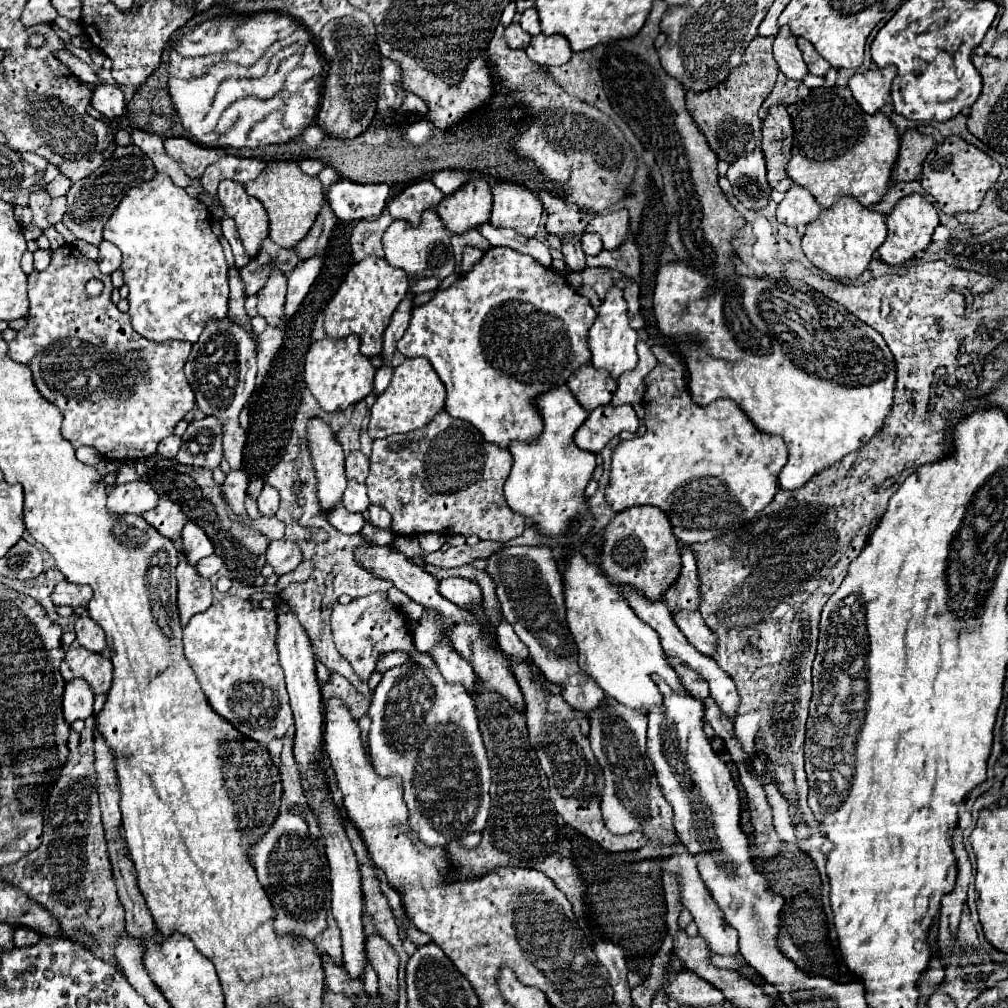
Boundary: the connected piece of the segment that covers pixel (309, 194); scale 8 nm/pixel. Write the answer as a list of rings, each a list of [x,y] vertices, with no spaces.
[[[294,161],[268,163],[268,167],[258,175],[258,179],[246,183],[246,191],[248,191],[248,195],[256,197],[264,205],[268,219],[270,219],[268,237],[284,249],[292,249],[294,245],[298,245],[298,241],[302,241],[308,235],[310,227],[314,225],[314,221],[324,205],[322,183],[316,177],[302,173],[298,169],[298,163],[294,163]]]

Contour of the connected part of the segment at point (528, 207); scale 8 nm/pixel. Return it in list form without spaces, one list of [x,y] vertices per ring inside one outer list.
[[[496,183],[492,195],[494,207],[490,225],[514,229],[526,239],[536,235],[542,217],[542,203],[536,193],[514,183]]]

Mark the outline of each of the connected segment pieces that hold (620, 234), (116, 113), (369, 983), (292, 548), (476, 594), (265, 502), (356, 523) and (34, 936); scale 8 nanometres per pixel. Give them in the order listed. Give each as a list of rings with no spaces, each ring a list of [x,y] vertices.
[[[628,209],[614,211],[610,215],[596,215],[588,225],[586,231],[594,231],[602,237],[604,249],[616,249],[620,247],[628,235],[630,235],[630,217]]]
[[[98,85],[92,95],[92,107],[108,119],[122,117],[126,113],[126,99],[122,89],[116,85]]]
[[[368,965],[366,967],[366,975],[364,975],[364,989],[370,997],[374,997],[378,993],[378,975],[374,973],[374,967]]]
[[[286,539],[272,541],[266,553],[266,563],[274,569],[278,577],[282,577],[300,565],[300,551],[292,541],[290,543]]]
[[[448,577],[440,581],[438,591],[442,597],[452,601],[454,605],[462,609],[472,609],[482,603],[482,591],[474,581],[468,581],[464,577]]]
[[[264,485],[260,497],[258,497],[258,511],[262,515],[274,515],[278,511],[278,503],[280,503],[280,495],[272,485]]]
[[[338,505],[336,509],[332,509],[328,515],[326,515],[328,523],[346,533],[346,535],[356,535],[356,533],[362,533],[362,527],[366,525],[366,519],[360,515],[360,513],[350,513],[344,509],[344,505]]]
[[[14,927],[14,945],[32,945],[40,939],[40,933],[26,927]]]

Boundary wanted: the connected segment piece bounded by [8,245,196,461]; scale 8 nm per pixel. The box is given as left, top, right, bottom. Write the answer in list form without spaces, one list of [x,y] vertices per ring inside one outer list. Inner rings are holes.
[[[64,245],[52,253],[52,263],[44,271],[28,275],[30,297],[30,323],[18,331],[18,337],[8,343],[8,355],[22,365],[28,365],[34,375],[34,385],[42,397],[56,405],[64,417],[62,437],[78,447],[94,447],[108,459],[148,459],[156,455],[158,443],[174,433],[174,427],[184,415],[194,409],[194,393],[184,377],[184,363],[192,349],[186,341],[146,341],[134,333],[130,315],[122,313],[112,301],[110,275],[100,273],[96,261],[82,257],[74,245]],[[88,279],[100,279],[104,291],[100,297],[90,299],[84,291]]]

